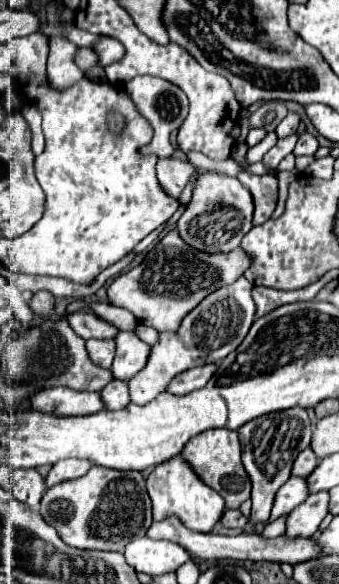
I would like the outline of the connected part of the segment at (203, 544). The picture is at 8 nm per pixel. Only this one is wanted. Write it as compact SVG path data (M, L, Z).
M168 517L164 521L154 521L148 529L148 537L150 539L166 539L166 541L174 541L174 543L182 545L194 561L198 561L198 559L212 559L212 561L214 559L236 559L236 561L250 559L250 561L276 561L276 563L286 561L290 565L296 565L304 559L312 559L312 557L320 555L320 545L312 537L266 539L256 533L252 533L252 535L240 533L236 537L224 537L224 535L214 535L214 533L196 533L196 531L188 531L176 517Z

